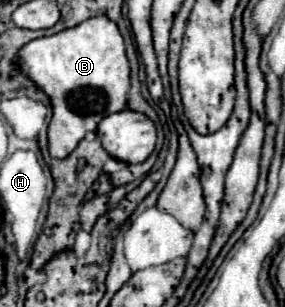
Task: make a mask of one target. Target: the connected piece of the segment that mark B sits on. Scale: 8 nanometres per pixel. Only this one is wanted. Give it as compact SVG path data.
M90 17L76 27L64 29L56 35L32 39L18 51L18 69L34 81L34 85L44 91L50 99L52 105L52 119L48 125L48 151L56 159L68 157L78 141L90 133L96 131L98 123L116 111L122 111L126 107L128 99L128 89L130 89L130 63L126 59L126 49L124 49L124 39L116 27L114 21L108 17Z

